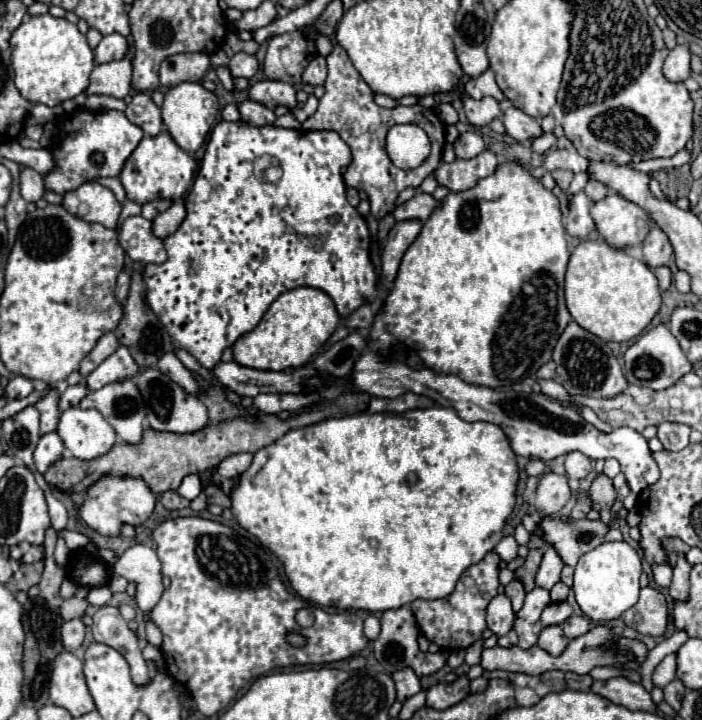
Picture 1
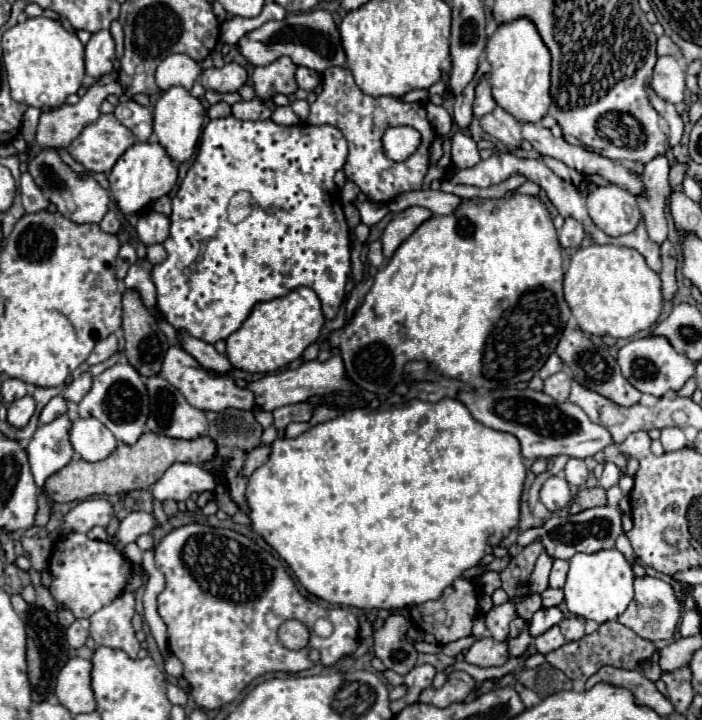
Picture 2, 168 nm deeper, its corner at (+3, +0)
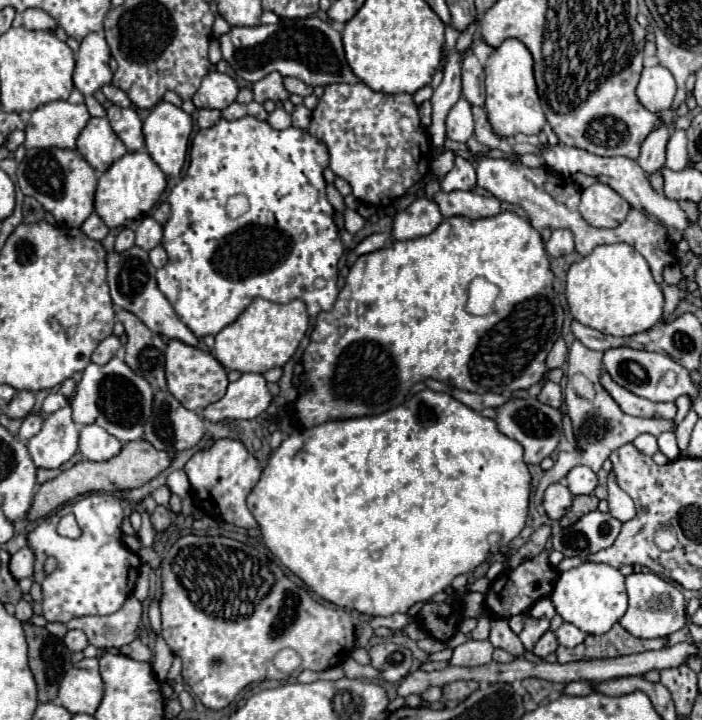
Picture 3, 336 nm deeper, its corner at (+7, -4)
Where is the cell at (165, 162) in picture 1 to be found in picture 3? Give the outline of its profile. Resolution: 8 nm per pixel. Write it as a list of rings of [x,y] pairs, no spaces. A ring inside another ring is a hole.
[[[129,152],[117,162],[111,164],[111,168],[99,178],[97,190],[95,190],[95,214],[109,226],[119,228],[127,226],[127,220],[139,220],[143,214],[147,214],[157,202],[161,192],[165,190],[165,174],[159,170],[159,166],[151,160],[147,152]]]

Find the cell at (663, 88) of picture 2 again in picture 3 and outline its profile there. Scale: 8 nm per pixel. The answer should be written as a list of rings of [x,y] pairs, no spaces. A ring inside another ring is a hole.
[[[651,66],[641,72],[641,80],[637,84],[637,100],[649,112],[661,112],[671,108],[675,96],[675,82],[673,74],[663,66]]]

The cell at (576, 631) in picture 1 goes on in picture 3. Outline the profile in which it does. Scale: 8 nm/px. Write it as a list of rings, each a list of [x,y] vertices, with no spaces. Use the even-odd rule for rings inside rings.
[[[567,622],[561,624],[561,628],[555,632],[555,636],[557,636],[559,644],[567,646],[567,648],[573,648],[585,640],[585,638],[581,638],[581,630],[575,628],[573,624],[567,624]]]

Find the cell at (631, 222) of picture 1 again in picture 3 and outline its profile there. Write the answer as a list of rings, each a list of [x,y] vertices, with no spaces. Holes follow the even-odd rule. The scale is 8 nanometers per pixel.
[[[595,182],[581,194],[579,212],[595,228],[613,228],[627,218],[629,204],[611,186]]]

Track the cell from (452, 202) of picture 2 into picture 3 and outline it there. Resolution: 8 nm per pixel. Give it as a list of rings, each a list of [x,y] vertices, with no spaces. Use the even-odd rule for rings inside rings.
[[[471,190],[467,192],[437,192],[433,198],[439,208],[441,214],[445,218],[451,216],[465,216],[465,218],[487,218],[487,216],[497,216],[501,212],[501,204],[497,198],[493,196],[481,196],[475,194]]]

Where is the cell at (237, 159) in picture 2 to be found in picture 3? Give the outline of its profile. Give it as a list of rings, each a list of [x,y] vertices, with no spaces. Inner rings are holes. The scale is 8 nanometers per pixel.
[[[245,116],[239,120],[221,120],[219,124],[215,124],[213,128],[207,130],[199,130],[197,136],[191,142],[191,160],[189,160],[189,168],[185,172],[185,176],[181,178],[181,182],[171,190],[169,194],[169,204],[171,204],[171,218],[163,228],[163,246],[169,254],[169,262],[157,270],[157,284],[159,290],[165,294],[165,298],[171,302],[173,310],[177,312],[179,320],[199,338],[207,336],[207,334],[217,334],[223,326],[227,326],[229,322],[233,322],[243,310],[245,306],[249,306],[249,302],[253,298],[265,298],[271,302],[291,302],[291,300],[303,300],[307,306],[309,316],[317,316],[323,310],[331,310],[335,300],[337,300],[337,262],[343,256],[343,244],[339,240],[337,234],[337,226],[333,222],[333,206],[329,204],[327,196],[325,196],[325,178],[323,178],[323,170],[329,166],[329,154],[325,154],[325,146],[321,146],[321,142],[317,142],[317,138],[313,138],[307,132],[301,132],[299,128],[285,128],[285,130],[275,130],[271,128],[267,122],[261,122],[253,116]],[[233,194],[245,194],[249,196],[249,210],[239,216],[239,218],[231,218],[225,210],[227,198]]]

